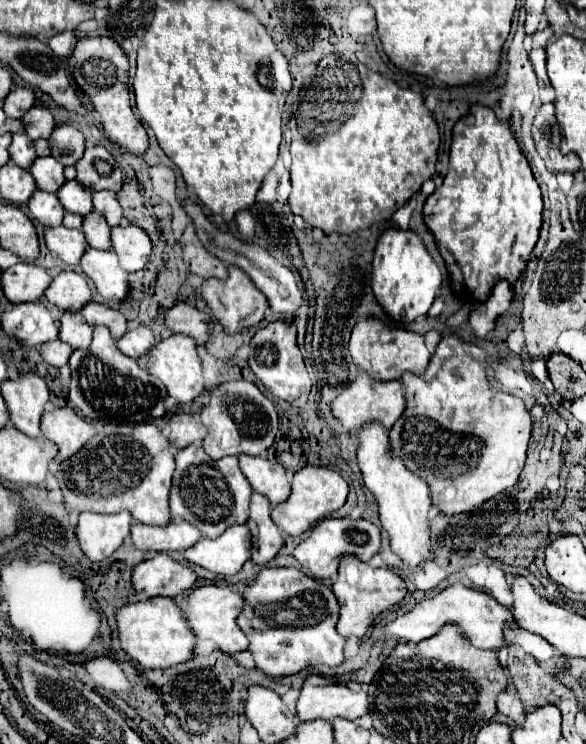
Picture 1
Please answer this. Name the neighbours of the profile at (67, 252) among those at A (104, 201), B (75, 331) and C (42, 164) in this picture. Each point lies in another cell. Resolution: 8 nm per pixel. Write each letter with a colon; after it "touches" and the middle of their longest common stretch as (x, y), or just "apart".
A: apart
B: apart
C: apart

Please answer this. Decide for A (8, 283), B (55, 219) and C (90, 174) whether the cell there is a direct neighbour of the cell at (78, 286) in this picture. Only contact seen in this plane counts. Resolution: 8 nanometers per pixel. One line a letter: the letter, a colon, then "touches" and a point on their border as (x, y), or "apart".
A: touches (47, 288)
B: apart
C: apart

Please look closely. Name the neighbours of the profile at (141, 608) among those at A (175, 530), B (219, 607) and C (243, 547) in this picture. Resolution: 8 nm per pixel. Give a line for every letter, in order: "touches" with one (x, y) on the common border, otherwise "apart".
A: apart
B: touches (189, 623)
C: apart

